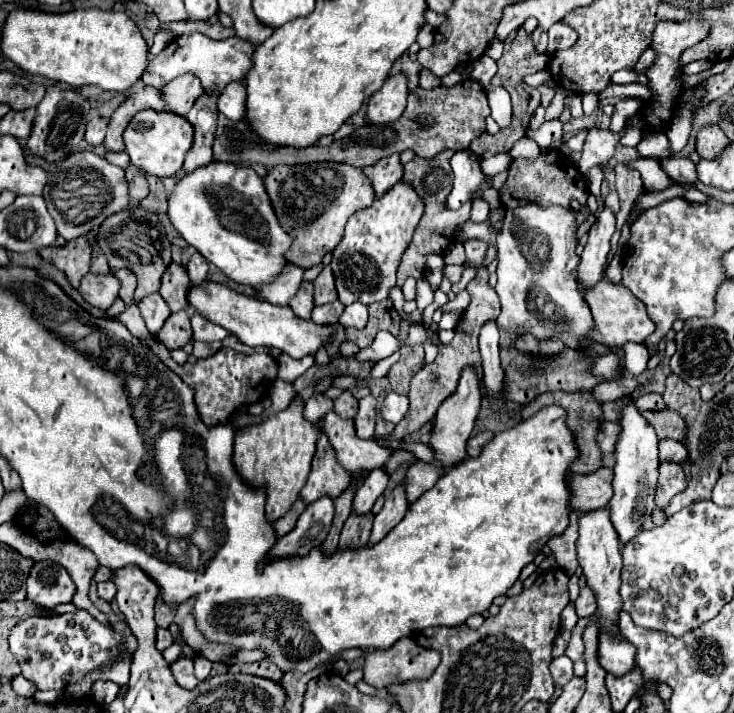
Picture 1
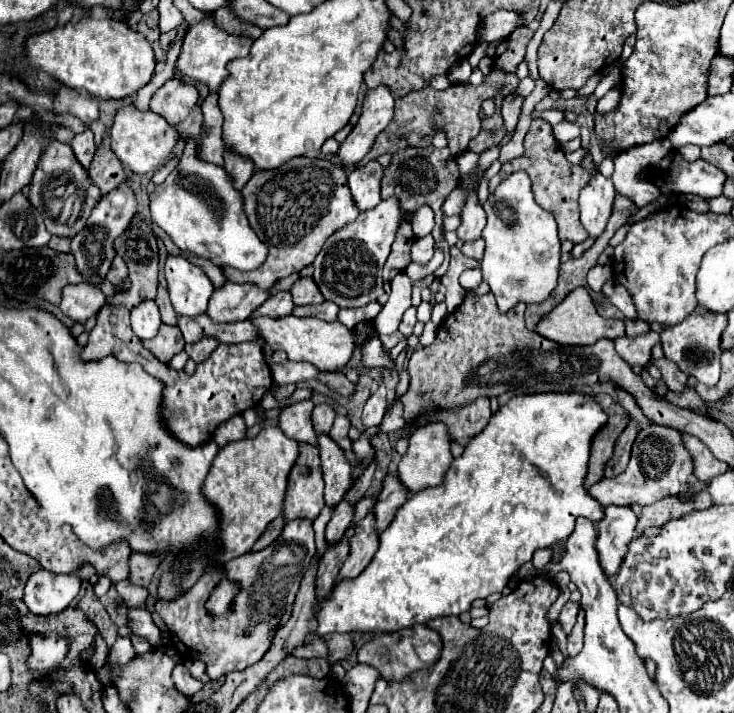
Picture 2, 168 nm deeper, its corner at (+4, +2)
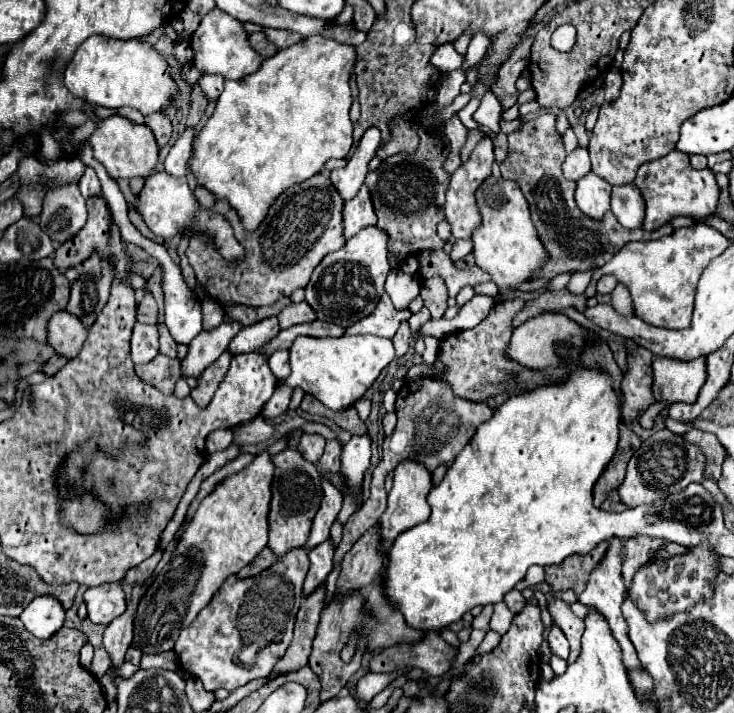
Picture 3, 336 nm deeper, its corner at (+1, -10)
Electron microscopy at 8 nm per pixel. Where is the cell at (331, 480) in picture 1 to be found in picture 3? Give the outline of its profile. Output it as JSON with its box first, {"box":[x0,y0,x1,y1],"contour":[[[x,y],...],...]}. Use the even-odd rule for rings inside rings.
{"box":[269,448,323,556],"contour":[[[285,448],[283,452],[275,454],[275,484],[273,488],[273,498],[271,498],[271,532],[269,532],[269,548],[277,554],[283,556],[291,548],[303,546],[309,538],[313,516],[319,510],[319,504],[323,500],[323,490],[321,490],[321,474],[317,466],[309,460],[305,460],[297,450]]]}

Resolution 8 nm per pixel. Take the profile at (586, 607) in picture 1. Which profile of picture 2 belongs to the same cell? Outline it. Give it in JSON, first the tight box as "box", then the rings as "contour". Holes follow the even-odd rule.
{"box":[558,602,580,634],"contour":[[[566,602],[566,604],[564,604],[558,622],[560,622],[560,628],[562,628],[566,634],[570,634],[572,626],[576,624],[576,614],[578,614],[578,610],[580,610],[580,606],[574,604],[574,602]]]}

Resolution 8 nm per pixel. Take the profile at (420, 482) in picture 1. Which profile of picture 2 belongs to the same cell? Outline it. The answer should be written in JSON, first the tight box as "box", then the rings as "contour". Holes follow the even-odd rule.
{"box":[374,476,408,534],"contour":[[[386,476],[384,478],[384,488],[382,488],[382,494],[374,506],[374,516],[376,516],[376,524],[374,524],[374,530],[378,534],[382,534],[390,522],[394,520],[398,508],[408,500],[408,490],[400,484],[400,480],[394,476]]]}

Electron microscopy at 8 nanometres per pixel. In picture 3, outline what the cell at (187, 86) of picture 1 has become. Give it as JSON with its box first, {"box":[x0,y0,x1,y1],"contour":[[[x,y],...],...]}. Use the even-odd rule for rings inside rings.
{"box":[145,112,173,146],"contour":[[[155,112],[155,114],[145,116],[145,124],[153,130],[159,146],[165,146],[165,144],[171,140],[173,124],[171,124],[171,120],[169,120],[163,112]]]}

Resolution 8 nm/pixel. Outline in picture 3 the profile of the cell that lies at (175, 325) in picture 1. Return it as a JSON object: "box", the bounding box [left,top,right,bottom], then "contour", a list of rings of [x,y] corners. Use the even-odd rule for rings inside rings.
{"box":[135,354,181,394],"contour":[[[157,354],[151,362],[135,366],[135,372],[145,382],[169,394],[173,392],[175,382],[181,378],[181,358],[169,358],[165,354]]]}

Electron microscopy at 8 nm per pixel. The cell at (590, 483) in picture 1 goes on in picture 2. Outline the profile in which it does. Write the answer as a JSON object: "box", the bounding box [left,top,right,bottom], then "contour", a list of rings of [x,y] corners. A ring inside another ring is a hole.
{"box":[590,424,692,506],"contour":[[[652,424],[638,432],[636,454],[630,458],[626,470],[612,480],[602,478],[598,484],[590,488],[590,494],[602,506],[610,506],[610,504],[648,506],[648,504],[662,500],[664,496],[680,494],[684,488],[688,488],[690,476],[692,476],[692,456],[682,442],[682,432],[670,426]]]}

